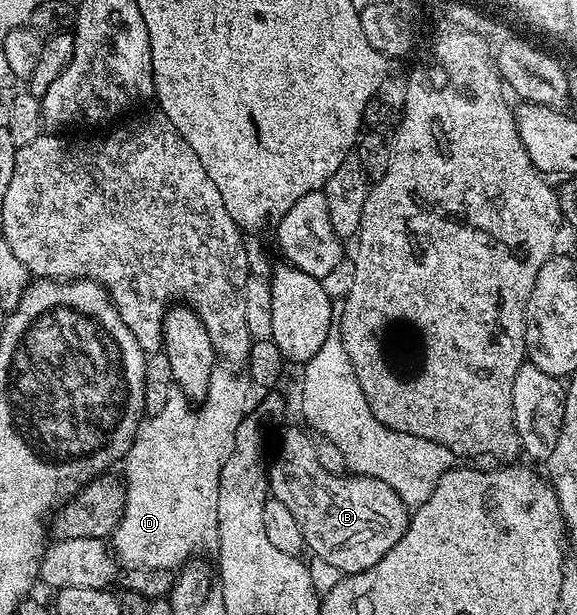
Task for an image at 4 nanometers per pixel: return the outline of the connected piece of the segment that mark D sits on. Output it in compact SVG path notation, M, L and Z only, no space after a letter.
M216 366L213 374L209 378L209 390L207 396L201 402L201 406L194 412L192 401L188 400L182 392L172 391L167 403L162 407L162 411L152 416L147 416L139 425L139 430L135 434L135 441L131 443L131 448L127 451L126 456L121 461L122 479L125 481L127 489L127 501L125 502L125 510L123 517L119 519L119 526L113 533L113 552L117 557L120 565L127 568L169 568L178 570L192 559L196 554L207 554L203 552L214 553L219 546L219 535L217 534L217 490L219 489L219 479L221 478L221 470L225 466L225 462L229 462L229 458L235 449L235 425L237 423L237 415L235 416L235 376L231 372L232 369L227 366Z

